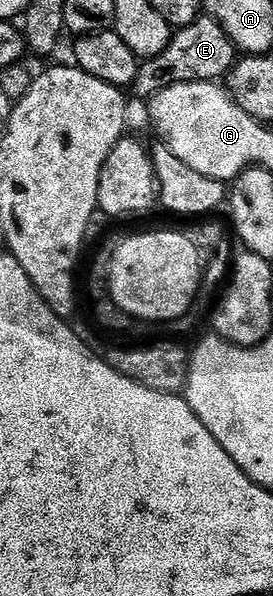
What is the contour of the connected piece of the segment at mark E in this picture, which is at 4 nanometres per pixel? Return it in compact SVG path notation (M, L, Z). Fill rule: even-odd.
M200 16L193 24L178 27L172 33L165 52L140 61L133 91L137 97L150 100L170 85L186 82L218 83L226 79L236 61L237 51L225 28L221 28L221 24L213 17Z

